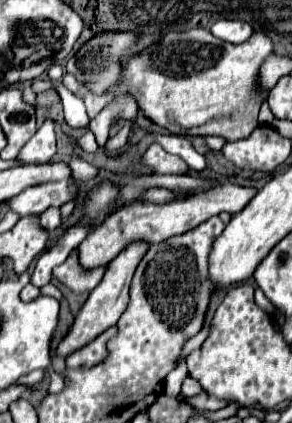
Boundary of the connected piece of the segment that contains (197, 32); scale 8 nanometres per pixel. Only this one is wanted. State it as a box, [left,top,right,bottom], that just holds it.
[63,29,273,139]

